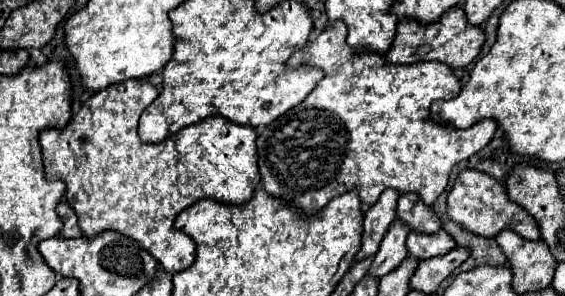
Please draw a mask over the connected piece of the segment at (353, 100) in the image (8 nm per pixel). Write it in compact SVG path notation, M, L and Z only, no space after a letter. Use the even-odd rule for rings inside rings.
M329 25L315 41L309 41L287 61L287 67L291 69L301 65L317 67L325 77L317 83L311 95L307 95L287 115L269 123L257 137L257 163L263 189L271 197L291 203L291 207L305 217L315 215L331 199L351 189L359 191L363 205L375 205L385 189L395 189L401 195L415 193L425 205L433 205L445 191L453 165L473 157L491 141L497 129L495 121L479 121L479 125L473 125L471 129L443 127L427 121L429 105L433 101L450 100L459 95L461 84L453 71L437 61L391 65L379 53L363 53L363 57L355 57L345 37L347 29L343 29L343 25Z

